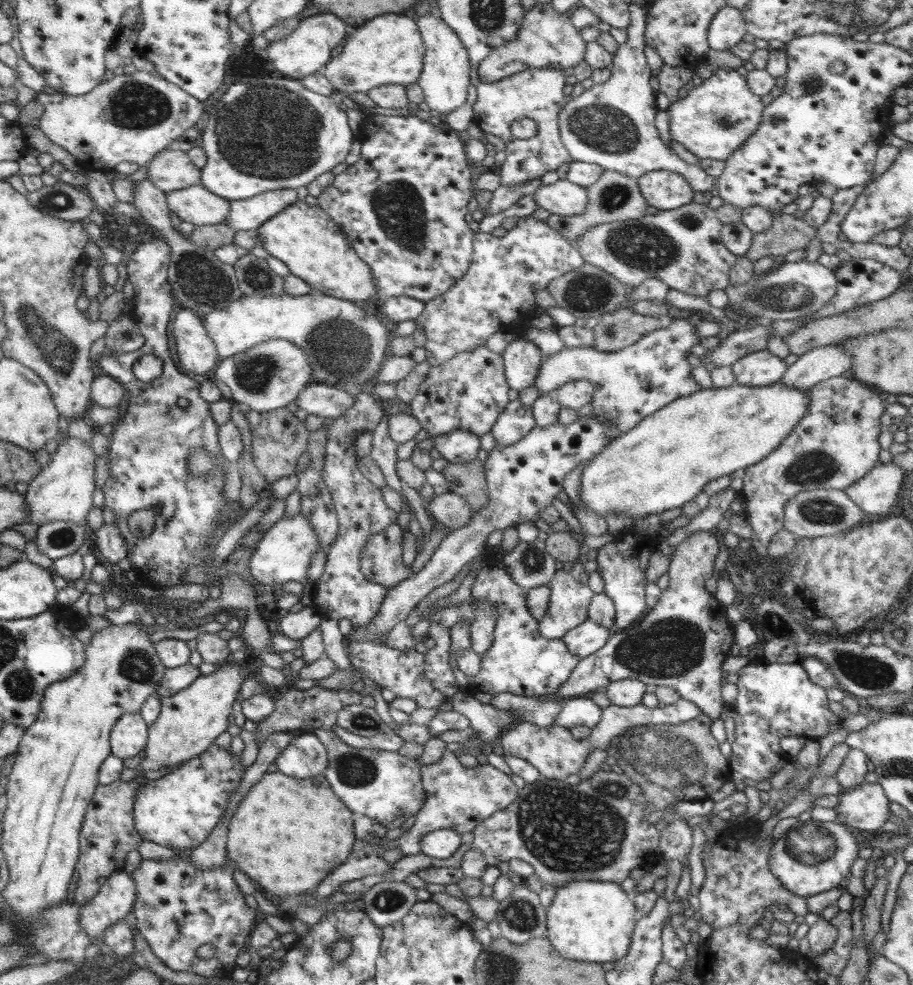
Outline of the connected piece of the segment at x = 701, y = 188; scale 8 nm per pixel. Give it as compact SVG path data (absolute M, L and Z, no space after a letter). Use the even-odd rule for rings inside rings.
M630 4L630 25L627 30L627 40L617 49L613 59L613 70L611 76L604 84L593 84L589 89L585 89L580 96L569 98L562 107L557 117L561 141L568 149L572 160L578 162L592 163L602 166L605 170L620 172L630 178L638 179L646 172L654 170L666 170L678 172L680 176L686 178L695 192L708 192L716 184L717 177L706 174L699 164L688 164L680 159L674 151L662 141L655 126L655 117L659 112L656 107L657 91L650 85L650 78L654 72L647 65L644 55L645 27L646 27L646 6L641 4Z

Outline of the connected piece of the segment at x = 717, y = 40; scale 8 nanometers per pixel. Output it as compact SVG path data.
M730 6L723 7L712 20L708 30L709 48L729 50L742 41L746 26L742 12Z

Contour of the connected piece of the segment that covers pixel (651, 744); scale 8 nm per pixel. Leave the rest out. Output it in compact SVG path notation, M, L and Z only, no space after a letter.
M702 713L698 718L677 725L638 725L628 727L610 742L606 752L617 756L616 764L610 767L642 788L648 800L646 820L650 824L655 826L663 817L660 810L674 801L710 799L718 790L733 786L728 759L720 753L718 740L711 733L712 722L710 716Z

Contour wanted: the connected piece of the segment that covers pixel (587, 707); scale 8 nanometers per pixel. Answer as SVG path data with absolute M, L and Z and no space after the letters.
M588 696L565 698L562 700L558 717L554 719L554 725L568 729L572 726L586 726L592 729L601 718L602 708Z

